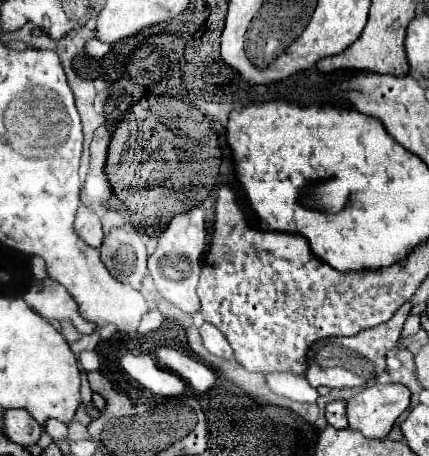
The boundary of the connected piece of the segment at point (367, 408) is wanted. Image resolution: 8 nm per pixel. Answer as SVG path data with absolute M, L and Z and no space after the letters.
M375 383L371 387L365 387L363 391L353 395L351 399L347 399L349 427L361 431L365 437L383 439L383 437L389 435L397 417L409 407L409 399L411 399L411 391L401 383L387 383L387 385Z

